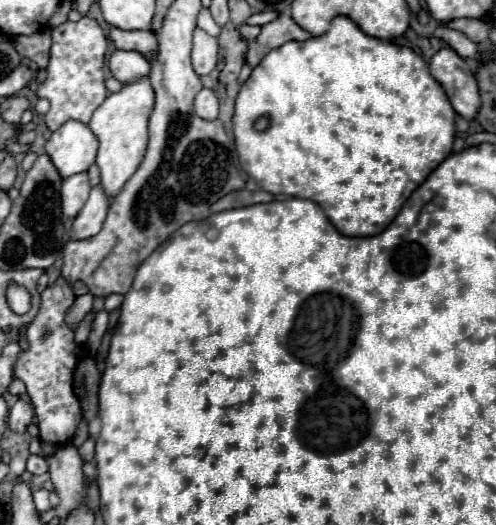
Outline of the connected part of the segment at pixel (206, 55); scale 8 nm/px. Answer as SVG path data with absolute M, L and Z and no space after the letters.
M194 31L194 47L192 47L192 65L198 75L208 75L218 63L218 41L204 31Z

